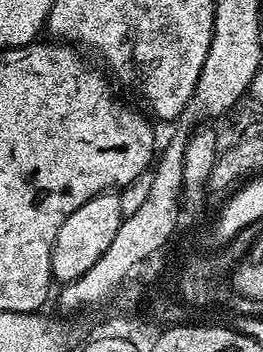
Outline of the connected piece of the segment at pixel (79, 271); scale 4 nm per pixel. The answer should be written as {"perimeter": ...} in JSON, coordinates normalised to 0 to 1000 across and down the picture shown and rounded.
{"perimeter":[[[437,543],[376,548],[327,571],[293,599],[278,599],[278,611],[262,611],[262,622],[232,634],[209,699],[194,705],[198,790],[224,804],[266,804],[323,781],[323,770],[338,770],[338,759],[354,759],[354,747],[369,747],[369,736],[399,724],[468,625],[452,548]]]}

